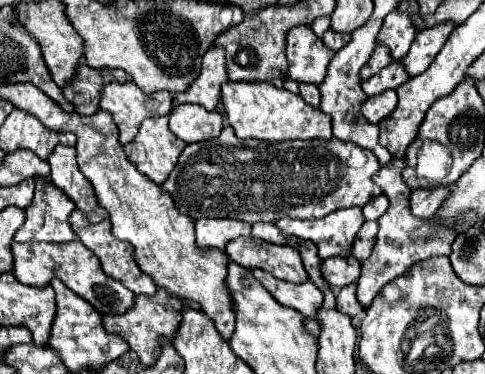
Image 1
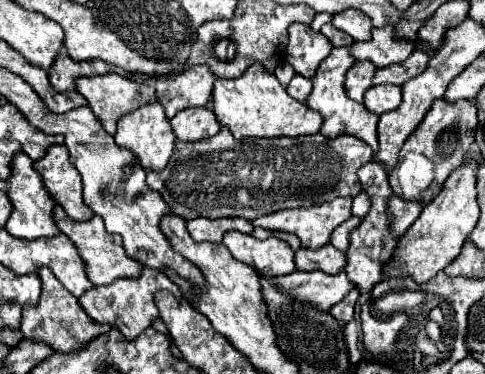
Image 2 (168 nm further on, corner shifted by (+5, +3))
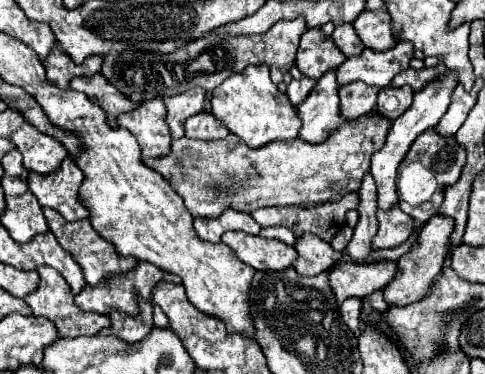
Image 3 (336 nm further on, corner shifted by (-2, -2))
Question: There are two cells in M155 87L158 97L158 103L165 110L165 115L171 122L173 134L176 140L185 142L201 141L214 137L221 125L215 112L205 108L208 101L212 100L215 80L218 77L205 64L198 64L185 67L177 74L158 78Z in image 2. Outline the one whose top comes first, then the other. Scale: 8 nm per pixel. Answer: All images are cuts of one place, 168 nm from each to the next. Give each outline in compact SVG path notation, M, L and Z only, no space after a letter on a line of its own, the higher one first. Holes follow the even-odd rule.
M198 64L190 68L185 67L177 74L158 79L154 86L158 103L164 108L166 117L171 120L177 112L188 109L188 107L206 107L208 101L212 100L215 80L218 77L208 65Z
M205 107L183 109L177 112L170 122L176 140L185 142L214 137L221 129L215 112Z

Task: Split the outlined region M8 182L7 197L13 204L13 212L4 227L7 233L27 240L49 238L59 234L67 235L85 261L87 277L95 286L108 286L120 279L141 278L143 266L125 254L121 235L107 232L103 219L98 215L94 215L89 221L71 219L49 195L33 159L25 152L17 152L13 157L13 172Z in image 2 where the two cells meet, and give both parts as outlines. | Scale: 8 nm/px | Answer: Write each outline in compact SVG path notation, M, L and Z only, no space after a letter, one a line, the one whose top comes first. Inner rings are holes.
M17 152L13 157L13 172L8 182L7 197L13 204L13 212L4 227L7 233L27 240L49 238L61 234L54 216L54 209L58 203L49 195L39 171L34 166L33 159L25 152Z
M58 204L54 209L54 216L61 234L67 235L73 241L74 247L77 247L77 251L85 261L87 277L93 285L108 286L113 282L120 281L120 279L141 278L143 266L125 254L121 235L107 232L101 217L94 215L89 221L74 221Z

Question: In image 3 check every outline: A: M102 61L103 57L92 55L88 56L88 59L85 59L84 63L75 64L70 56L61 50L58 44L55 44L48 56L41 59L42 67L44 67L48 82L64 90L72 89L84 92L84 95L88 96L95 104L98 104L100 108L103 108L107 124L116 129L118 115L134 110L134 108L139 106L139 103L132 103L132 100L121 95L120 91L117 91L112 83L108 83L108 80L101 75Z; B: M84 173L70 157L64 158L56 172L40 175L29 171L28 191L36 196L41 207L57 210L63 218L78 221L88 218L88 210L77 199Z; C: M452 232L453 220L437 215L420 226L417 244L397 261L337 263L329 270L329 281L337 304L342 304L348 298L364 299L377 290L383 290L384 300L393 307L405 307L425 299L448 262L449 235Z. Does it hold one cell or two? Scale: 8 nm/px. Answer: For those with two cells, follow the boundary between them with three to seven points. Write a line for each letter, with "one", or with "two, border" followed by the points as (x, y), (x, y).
A: two, border (100, 73), (76, 76), (69, 82), (70, 88)
B: one
C: two, border (397, 261), (398, 270), (392, 276), (391, 282), (382, 289)

